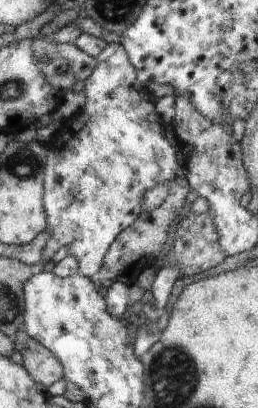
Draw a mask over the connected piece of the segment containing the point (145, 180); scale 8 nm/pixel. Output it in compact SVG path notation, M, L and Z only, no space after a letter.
M108 43L96 56L96 68L86 78L83 91L86 98L84 106L63 119L55 138L45 144L43 204L50 236L43 248L41 261L45 264L62 246L68 246L68 254L78 260L78 273L91 279L101 270L106 252L118 234L134 224L143 211L145 192L158 184L171 184L179 165L176 160L178 148L173 147L165 136L164 122L155 109L153 96L138 82L136 70L120 43Z

